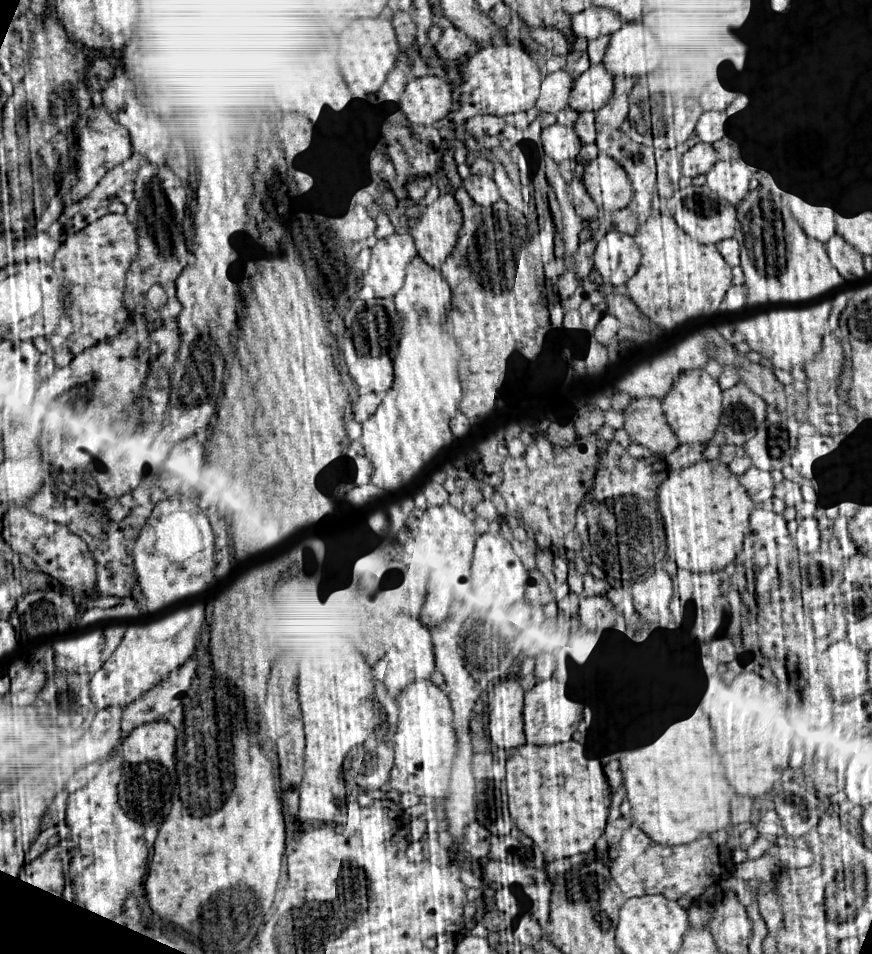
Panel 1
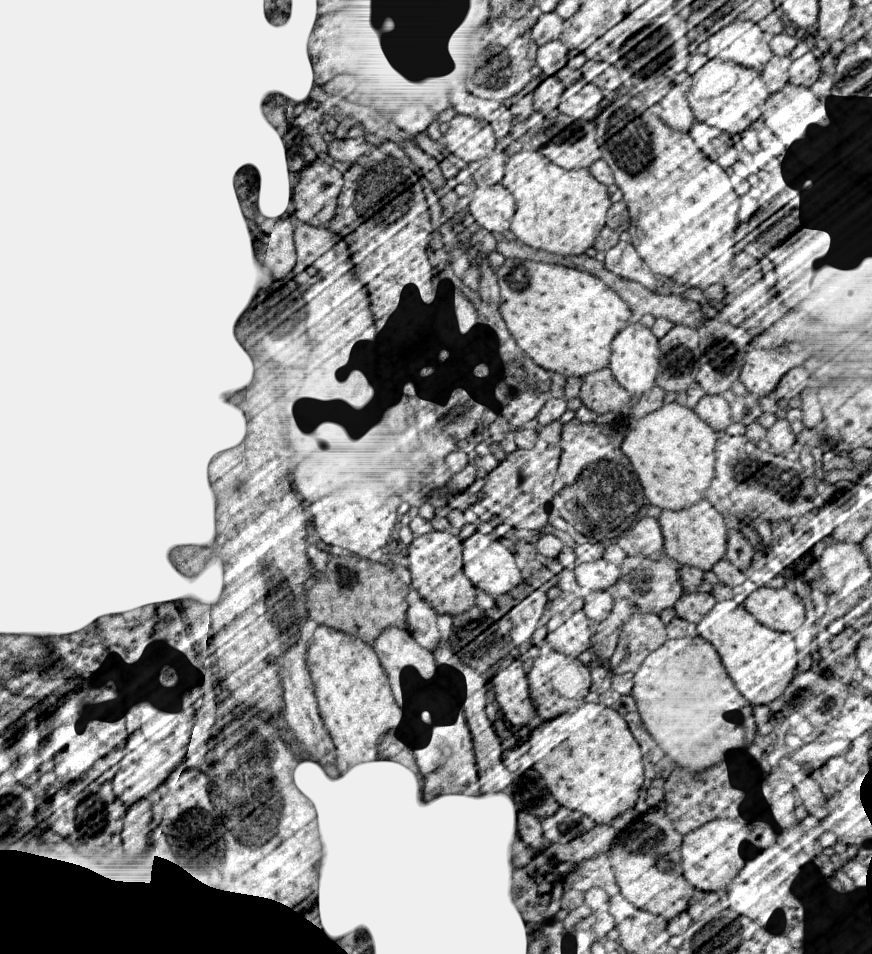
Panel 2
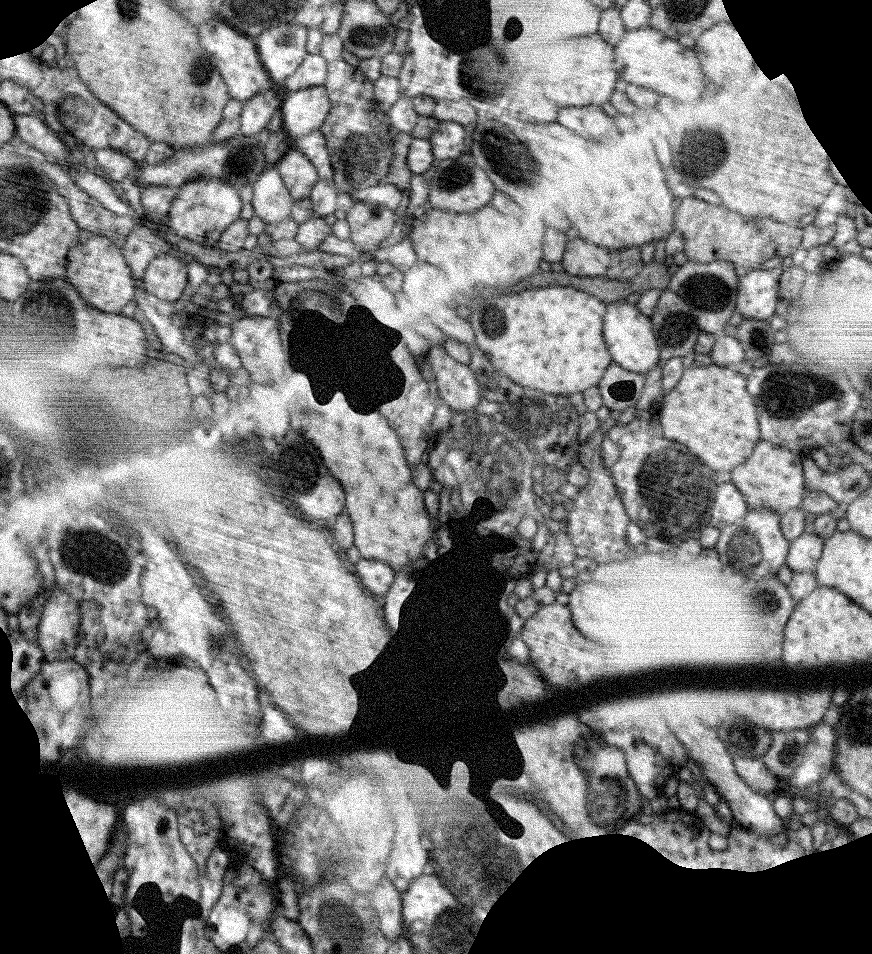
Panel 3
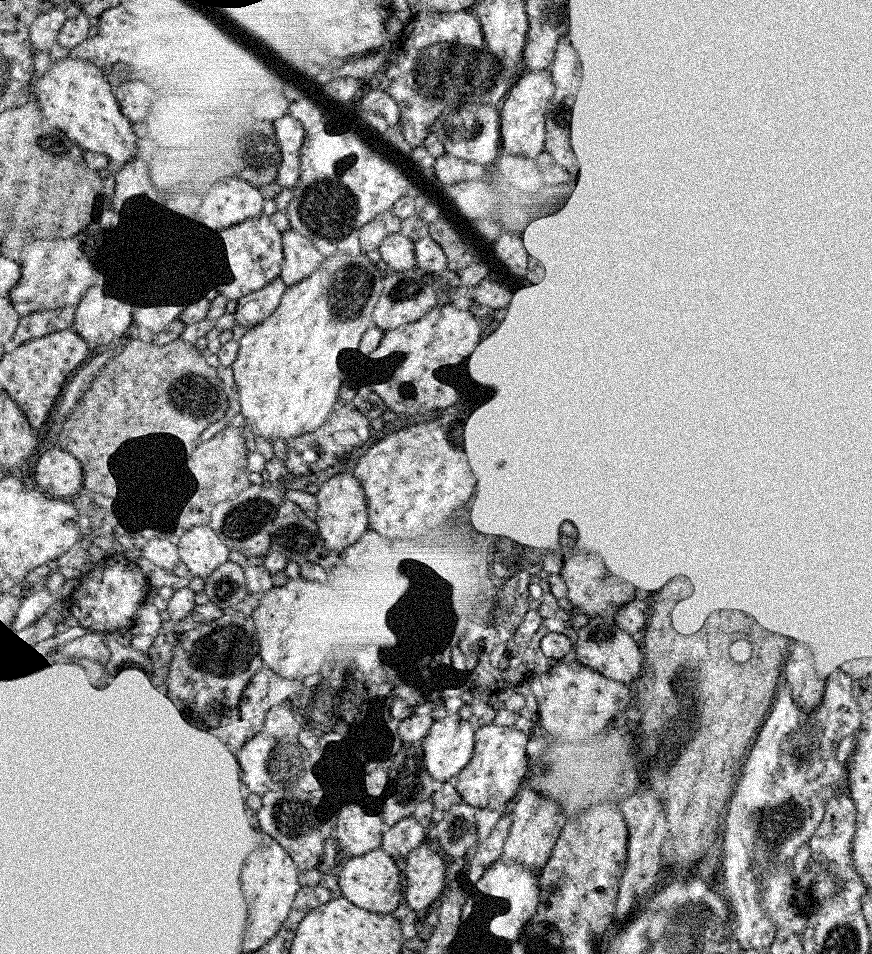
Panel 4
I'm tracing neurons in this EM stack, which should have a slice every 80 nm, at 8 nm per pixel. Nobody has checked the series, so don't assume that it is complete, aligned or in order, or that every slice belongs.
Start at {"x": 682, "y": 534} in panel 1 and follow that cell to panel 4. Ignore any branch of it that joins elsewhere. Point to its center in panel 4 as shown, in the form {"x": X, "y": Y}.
{"x": 295, "y": 623}

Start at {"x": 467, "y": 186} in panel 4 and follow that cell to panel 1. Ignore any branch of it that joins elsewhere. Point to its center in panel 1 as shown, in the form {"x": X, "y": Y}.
{"x": 633, "y": 50}

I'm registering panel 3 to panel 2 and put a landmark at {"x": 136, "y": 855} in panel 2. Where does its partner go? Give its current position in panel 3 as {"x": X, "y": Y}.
{"x": 404, "y": 944}

